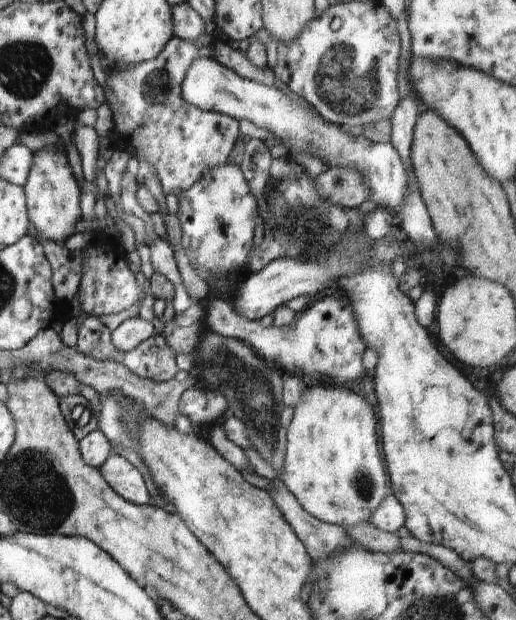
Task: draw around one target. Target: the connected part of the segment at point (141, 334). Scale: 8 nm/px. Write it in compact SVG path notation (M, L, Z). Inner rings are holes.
M136 316L124 320L111 331L111 340L116 348L126 353L146 341L151 335L154 335L152 322Z

